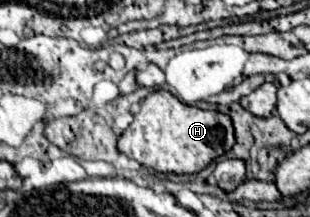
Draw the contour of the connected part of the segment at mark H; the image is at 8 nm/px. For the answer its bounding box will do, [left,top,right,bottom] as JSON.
[119,89,233,173]

